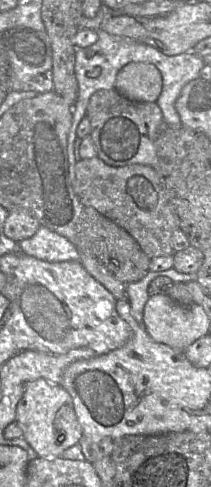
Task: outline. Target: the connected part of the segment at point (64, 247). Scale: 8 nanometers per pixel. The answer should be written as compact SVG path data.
M40 225L36 233L18 242L19 251L47 262L79 261L76 246L64 236Z

